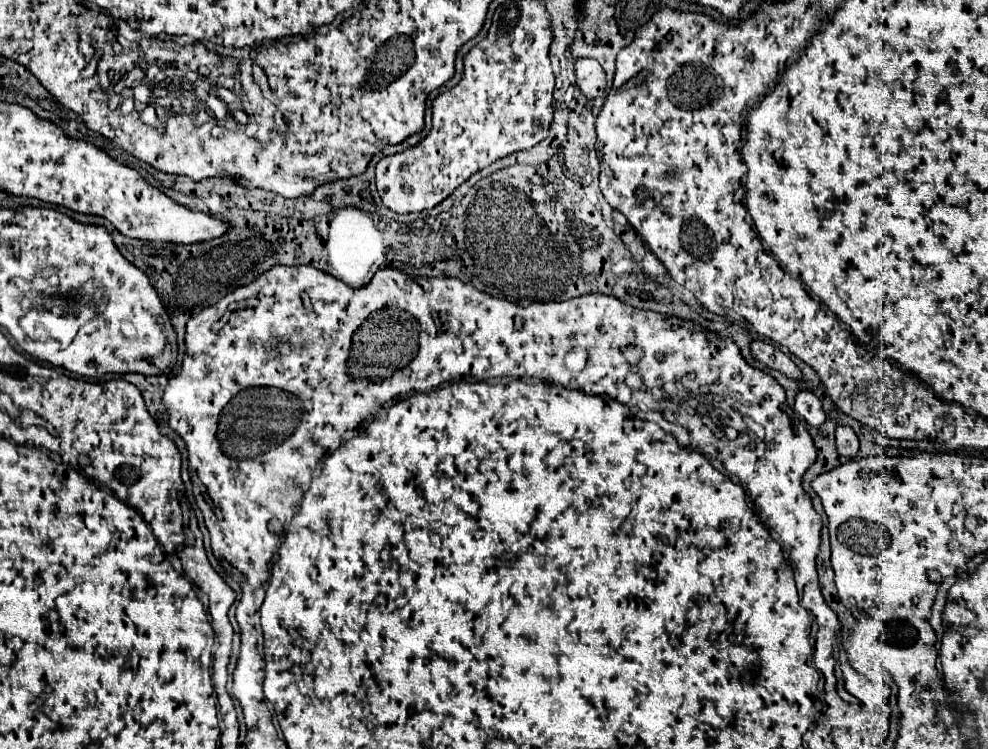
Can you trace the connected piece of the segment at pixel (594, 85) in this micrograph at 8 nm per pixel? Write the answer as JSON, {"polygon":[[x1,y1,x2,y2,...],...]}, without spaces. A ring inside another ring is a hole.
{"polygon":[[580,59,578,63,574,63,574,71,576,71,576,83,588,99,596,99,604,93,606,73,598,61]]}

